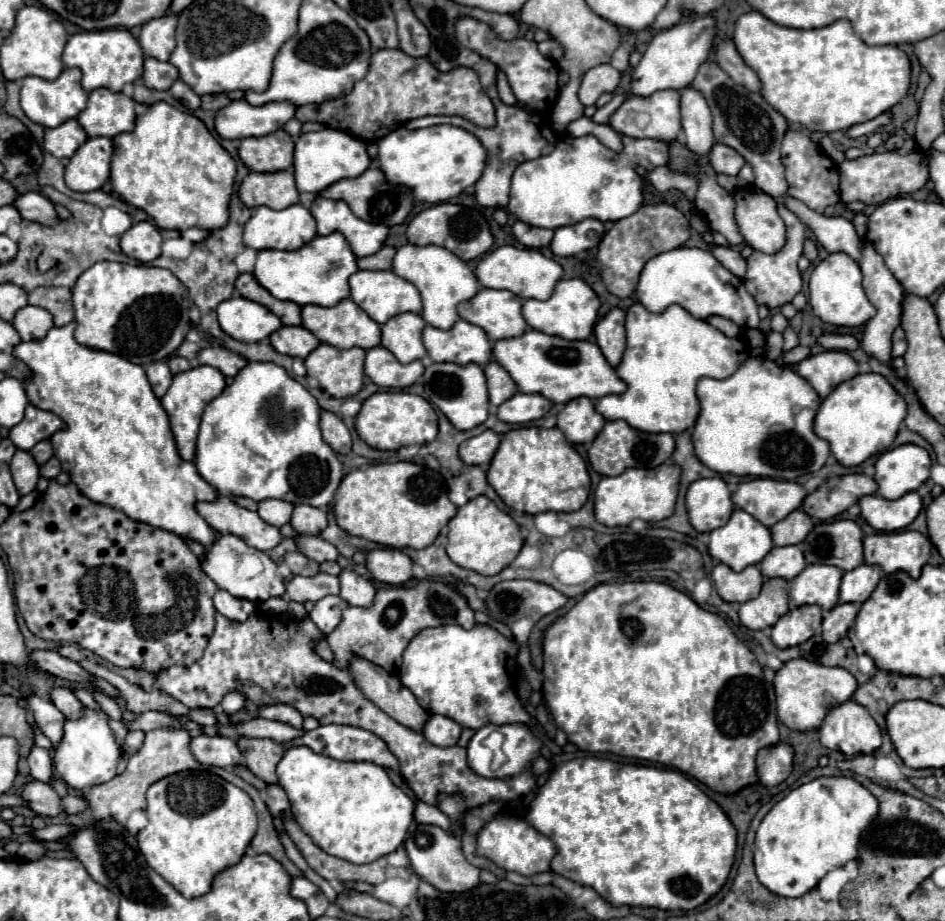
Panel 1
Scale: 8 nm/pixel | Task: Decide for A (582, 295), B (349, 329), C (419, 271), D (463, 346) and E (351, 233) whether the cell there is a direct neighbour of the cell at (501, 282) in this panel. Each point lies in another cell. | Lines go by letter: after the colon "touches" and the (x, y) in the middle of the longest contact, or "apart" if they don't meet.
A: touches (546, 298)
B: apart
C: touches (477, 279)
D: apart
E: apart

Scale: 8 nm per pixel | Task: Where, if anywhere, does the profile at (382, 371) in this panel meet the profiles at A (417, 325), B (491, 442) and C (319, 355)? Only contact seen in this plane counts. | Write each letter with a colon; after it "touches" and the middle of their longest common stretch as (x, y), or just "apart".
A: touches (397, 358)
B: apart
C: touches (364, 365)

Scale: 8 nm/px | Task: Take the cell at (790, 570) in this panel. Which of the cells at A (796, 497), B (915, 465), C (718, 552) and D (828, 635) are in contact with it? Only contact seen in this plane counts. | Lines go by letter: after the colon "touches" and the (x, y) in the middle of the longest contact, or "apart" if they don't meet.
A: apart
B: apart
C: touches (765, 555)
D: apart

